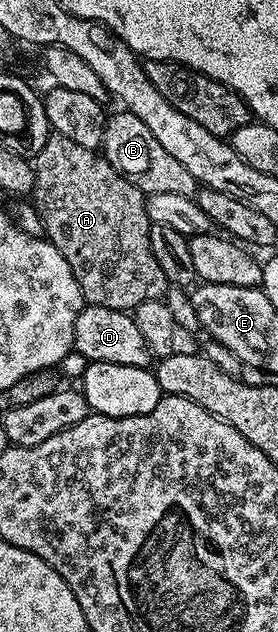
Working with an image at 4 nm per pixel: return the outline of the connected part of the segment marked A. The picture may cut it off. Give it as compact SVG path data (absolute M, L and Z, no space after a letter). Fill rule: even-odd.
M55 133L49 134L46 145L42 145L42 149L34 156L34 166L36 176L34 177L34 189L30 196L31 202L40 215L40 220L44 223L44 235L48 242L56 246L58 253L62 253L62 257L66 257L66 261L82 289L85 304L131 312L138 305L142 305L151 299L164 299L165 292L168 291L170 284L166 273L162 273L162 265L158 265L158 261L150 249L150 229L153 223L149 221L146 213L146 196L144 192L140 191L130 181L126 181L126 177L122 173L118 173L118 169L114 169L114 165L110 165L110 161L105 159L99 150L82 149L82 145L74 145L74 141Z

